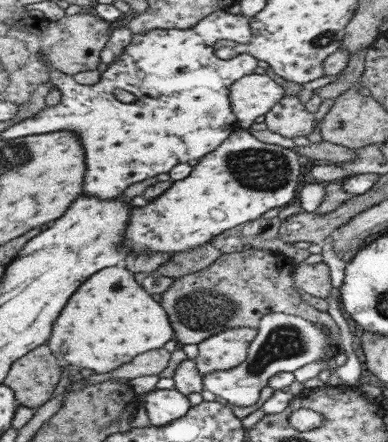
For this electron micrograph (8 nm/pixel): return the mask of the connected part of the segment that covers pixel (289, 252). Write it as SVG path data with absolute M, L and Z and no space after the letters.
M274 216L264 219L258 217L252 221L240 223L234 229L224 231L214 237L212 243L226 254L238 253L240 250L271 250L279 251L284 256L293 258L295 263L302 262L310 253L305 249L294 248L278 238L278 227L283 219Z

